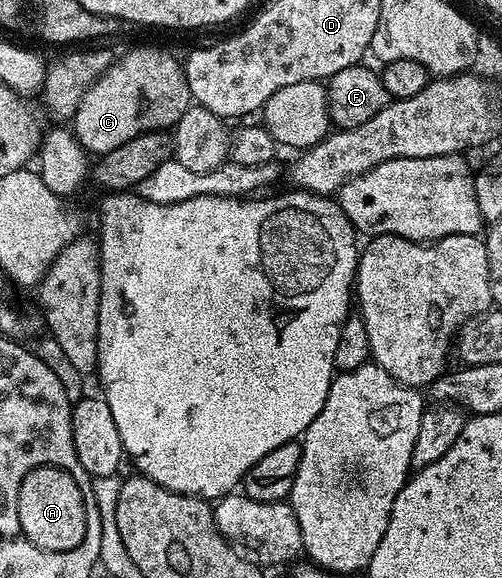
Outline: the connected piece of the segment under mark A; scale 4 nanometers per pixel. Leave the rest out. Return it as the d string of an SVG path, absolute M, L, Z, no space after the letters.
M46 466L27 473L17 495L17 513L23 535L44 552L75 550L88 529L87 497L83 489L78 470Z

